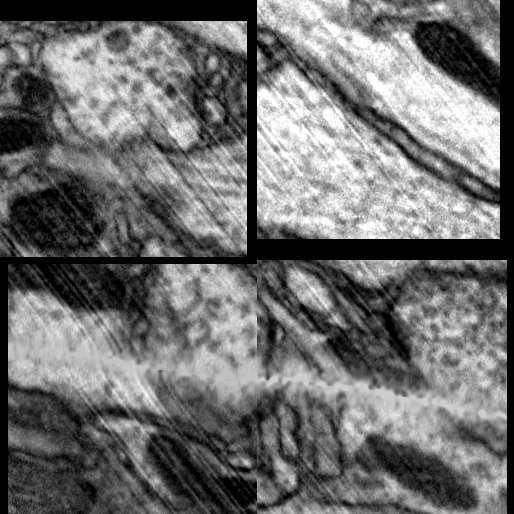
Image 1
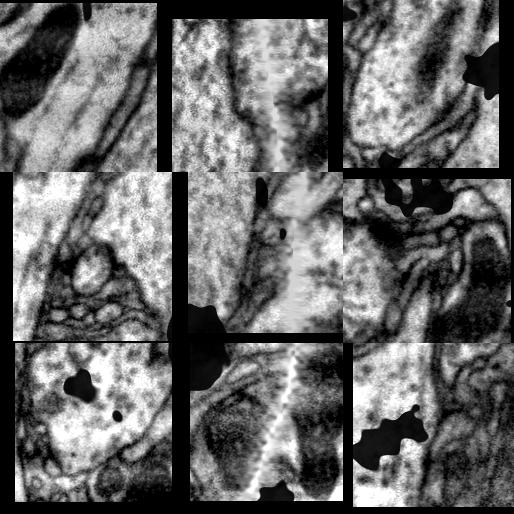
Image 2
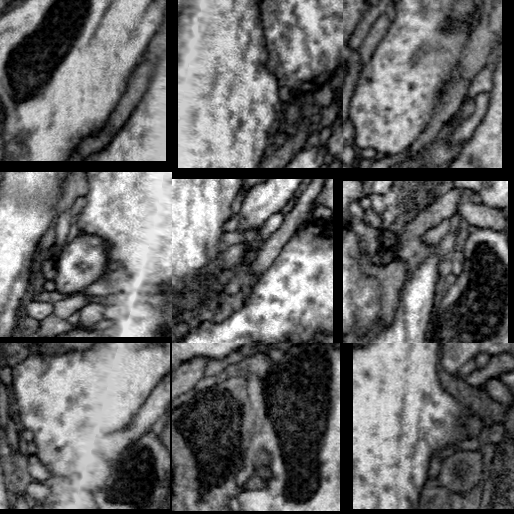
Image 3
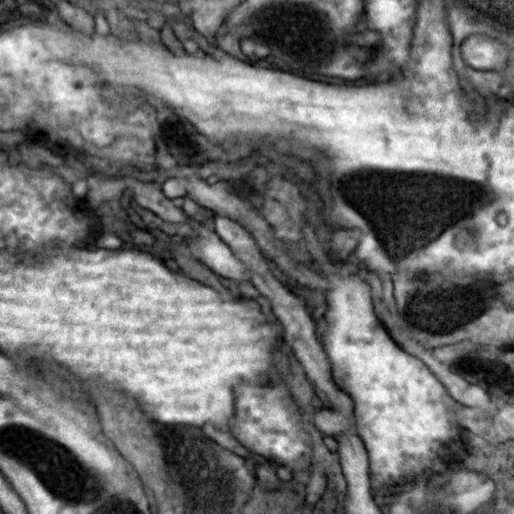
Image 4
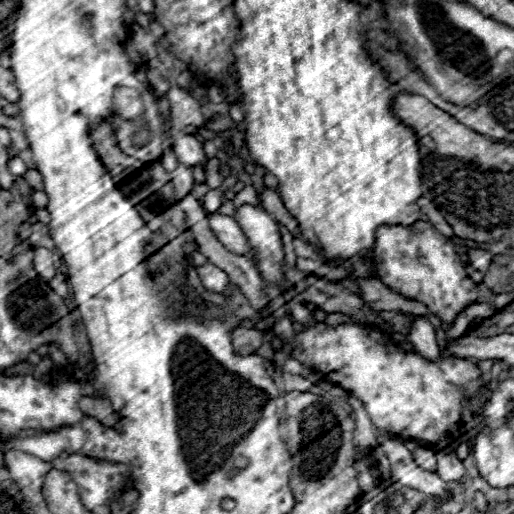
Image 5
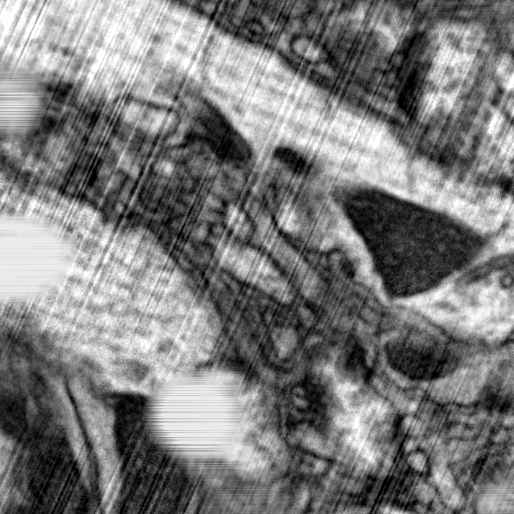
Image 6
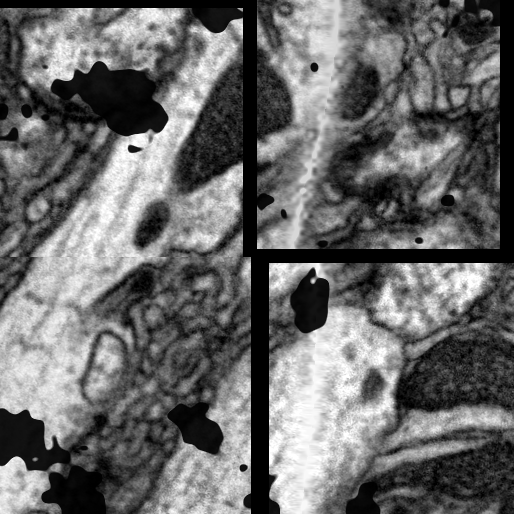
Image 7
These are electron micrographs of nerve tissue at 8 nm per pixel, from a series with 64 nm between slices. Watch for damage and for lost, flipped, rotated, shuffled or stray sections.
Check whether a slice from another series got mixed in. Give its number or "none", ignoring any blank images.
none

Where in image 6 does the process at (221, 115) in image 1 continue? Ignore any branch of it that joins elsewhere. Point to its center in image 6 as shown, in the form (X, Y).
(313, 438)

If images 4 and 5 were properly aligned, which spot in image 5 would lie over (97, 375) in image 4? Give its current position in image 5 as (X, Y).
(367, 92)

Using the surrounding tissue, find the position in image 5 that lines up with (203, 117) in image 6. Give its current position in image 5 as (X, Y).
(130, 176)

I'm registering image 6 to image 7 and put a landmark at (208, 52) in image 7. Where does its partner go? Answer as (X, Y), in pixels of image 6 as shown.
(474, 207)

